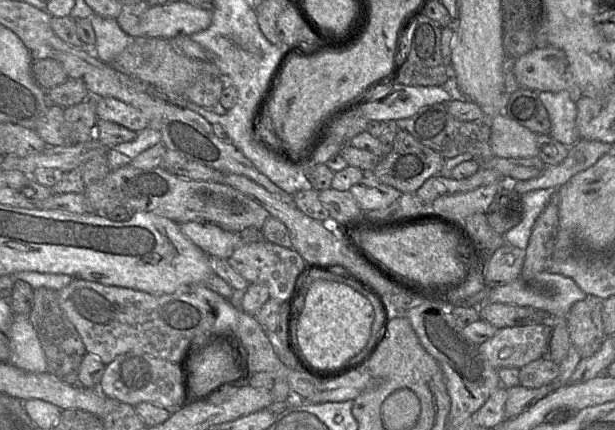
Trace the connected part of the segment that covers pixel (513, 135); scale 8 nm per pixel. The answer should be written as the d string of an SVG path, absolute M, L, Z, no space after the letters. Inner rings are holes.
M502 112L490 119L490 146L495 157L526 159L536 156L537 137Z

